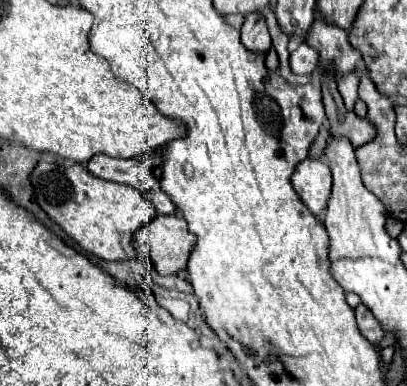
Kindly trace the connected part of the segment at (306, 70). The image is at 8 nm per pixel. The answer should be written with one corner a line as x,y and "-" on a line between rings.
301,42
295,52
291,52
291,70
295,70
295,74
311,74
317,64
319,52
305,42

